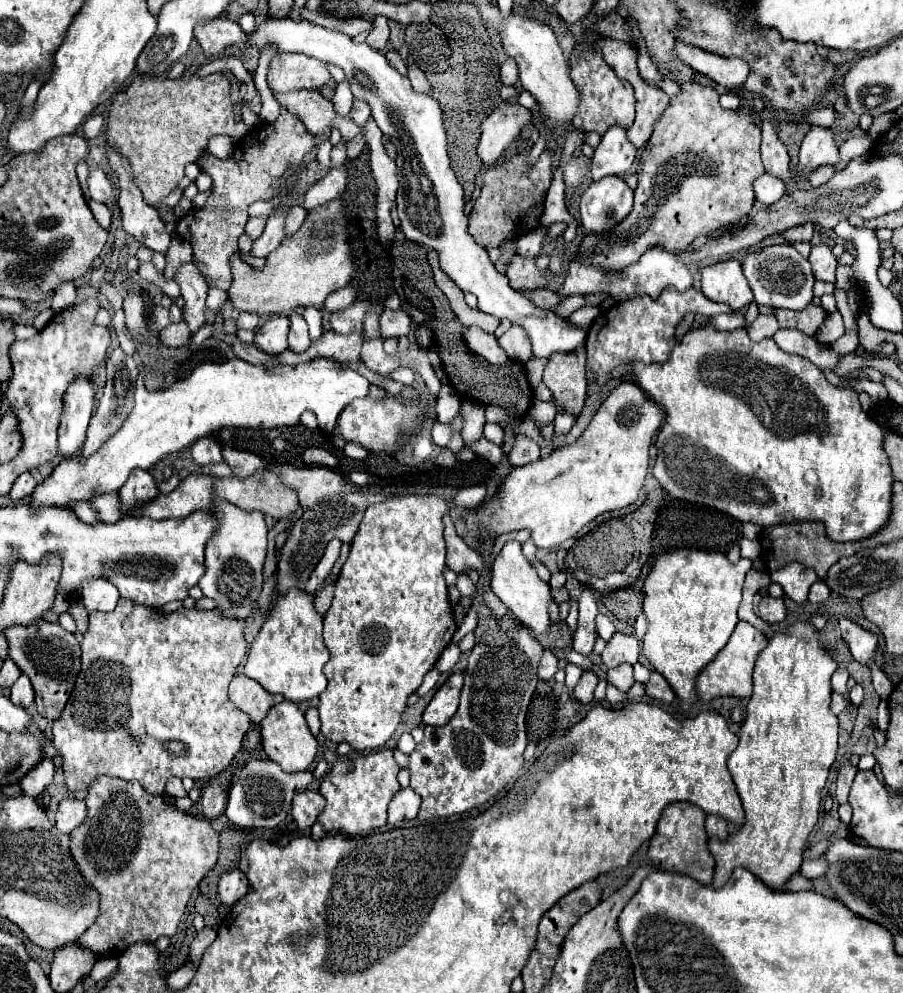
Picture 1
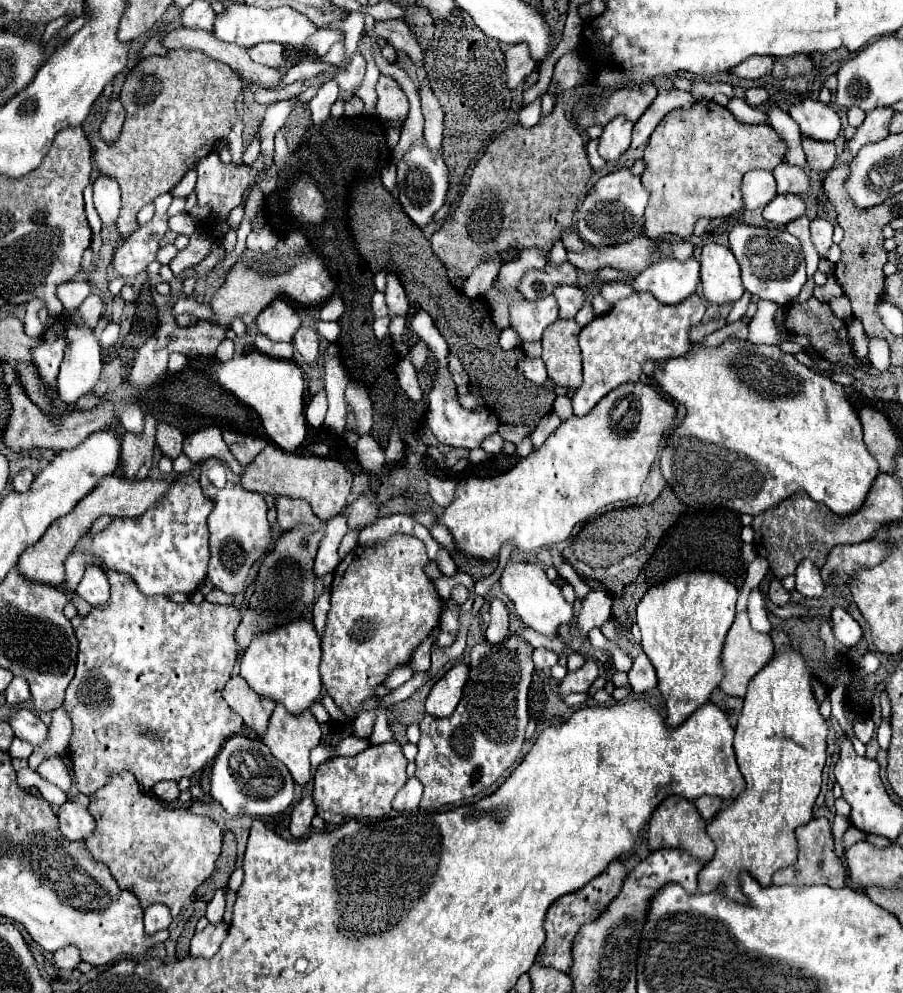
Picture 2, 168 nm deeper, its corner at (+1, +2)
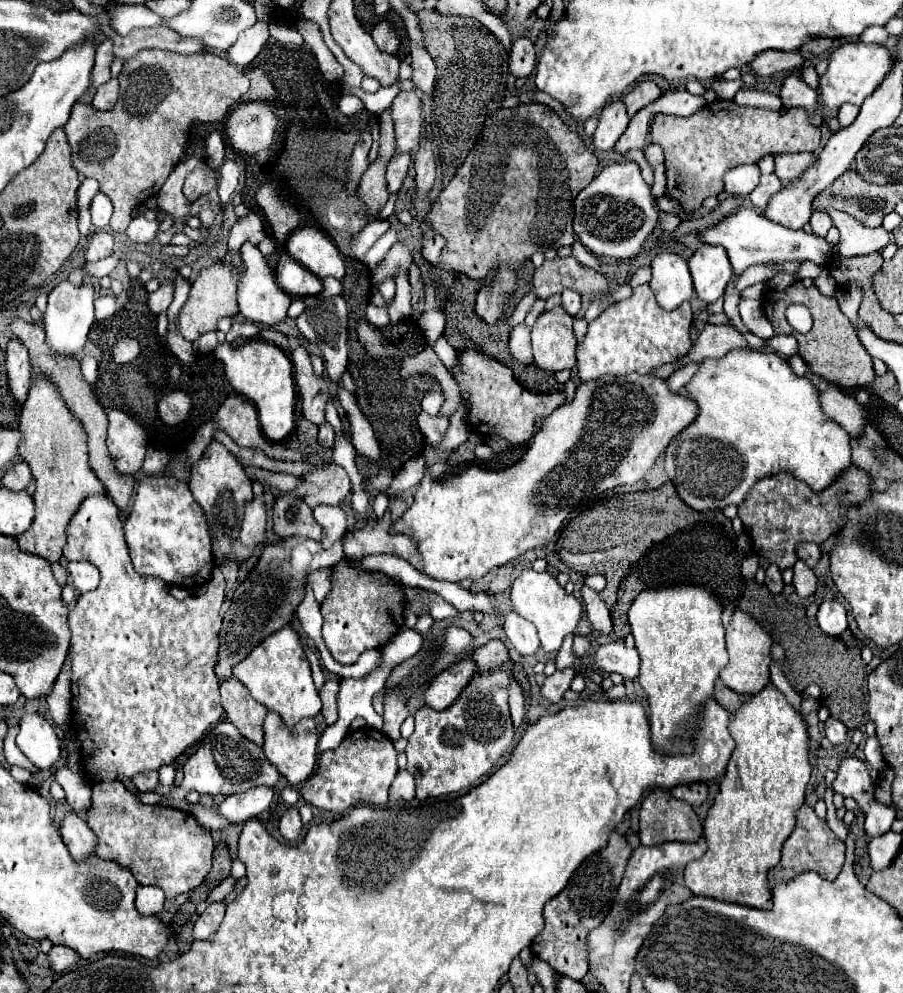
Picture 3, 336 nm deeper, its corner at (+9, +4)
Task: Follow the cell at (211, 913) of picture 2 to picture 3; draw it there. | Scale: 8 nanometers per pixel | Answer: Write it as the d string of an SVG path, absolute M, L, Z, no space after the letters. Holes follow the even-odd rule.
M225 878L219 886L215 886L215 888L211 890L211 894L209 894L209 898L207 898L207 904L221 902L221 900L233 890L233 886L235 886L235 880L233 880L233 878Z

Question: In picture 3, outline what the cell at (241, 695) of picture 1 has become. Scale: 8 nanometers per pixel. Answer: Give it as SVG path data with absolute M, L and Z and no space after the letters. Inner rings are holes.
M237 678L221 682L221 706L225 708L227 720L237 726L237 730L245 738L263 744L261 724L267 714L267 708L255 702L249 690Z

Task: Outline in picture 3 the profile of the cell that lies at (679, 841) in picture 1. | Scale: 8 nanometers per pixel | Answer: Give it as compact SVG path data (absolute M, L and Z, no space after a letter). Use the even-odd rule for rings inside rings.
M653 790L643 800L639 810L639 824L641 824L641 844L643 846L655 846L663 842L697 842L703 834L701 820L697 818L695 810L689 804L683 804L681 800L675 800L667 790ZM661 822L661 824L659 824ZM663 826L663 832L659 832Z

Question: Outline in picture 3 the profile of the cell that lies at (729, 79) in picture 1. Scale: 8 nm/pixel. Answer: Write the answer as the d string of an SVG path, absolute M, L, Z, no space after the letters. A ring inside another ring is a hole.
M767 50L767 52L761 52L759 56L755 56L755 60L751 60L749 68L751 68L751 72L755 72L759 76L771 76L781 70L793 70L801 64L803 64L803 58L799 52Z

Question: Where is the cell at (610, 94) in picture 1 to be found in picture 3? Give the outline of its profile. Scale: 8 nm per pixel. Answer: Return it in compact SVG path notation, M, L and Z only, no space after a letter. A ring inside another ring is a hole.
M643 80L631 92L623 94L621 100L623 100L625 108L627 108L629 118L633 118L637 114L637 110L641 110L643 106L651 104L653 100L657 100L659 94L661 94L661 90L659 90L659 86L653 80Z

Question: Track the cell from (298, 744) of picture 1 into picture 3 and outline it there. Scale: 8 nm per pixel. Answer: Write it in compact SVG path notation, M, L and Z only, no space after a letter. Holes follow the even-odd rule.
M269 712L265 716L265 722L263 722L263 732L265 732L265 742L263 742L263 750L265 750L265 756L271 764L275 764L279 768L279 772L291 782L291 784L299 784L299 782L305 782L315 764L317 764L317 740L319 740L319 734L317 734L317 728L315 728L315 722L313 718L303 718L299 724L295 724L295 728L287 728L281 720L281 716L277 712Z

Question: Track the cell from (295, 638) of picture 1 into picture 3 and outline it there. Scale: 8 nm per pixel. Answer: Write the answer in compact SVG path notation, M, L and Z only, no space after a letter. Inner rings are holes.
M283 626L279 632L267 636L267 640L253 648L249 656L233 668L233 676L243 682L243 686L257 702L281 714L289 728L293 728L301 718L315 716L321 710L321 700L311 678L309 660L305 656L299 634L291 626Z

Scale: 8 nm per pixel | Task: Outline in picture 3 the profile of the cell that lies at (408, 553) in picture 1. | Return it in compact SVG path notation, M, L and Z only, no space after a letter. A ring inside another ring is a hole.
M343 558L339 564L335 564L331 568L331 590L325 596L323 604L321 604L321 614L325 618L323 622L323 642L327 646L327 650L331 652L331 656L339 662L339 664L355 664L359 660L359 656L365 650L379 650L383 644L387 644L387 640L391 640L391 636L395 636L395 632L399 632L399 628L405 628L405 594L403 594L403 586L399 580L395 578L381 578L375 580L373 572L363 568L361 564L357 564L357 560L351 558Z

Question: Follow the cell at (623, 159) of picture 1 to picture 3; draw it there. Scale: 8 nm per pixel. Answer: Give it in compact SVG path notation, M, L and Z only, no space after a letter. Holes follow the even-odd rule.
M611 102L609 106L605 106L599 116L597 132L593 136L595 150L599 150L599 152L613 150L613 146L617 144L617 140L625 132L627 124L629 124L629 116L627 116L625 106L621 102Z

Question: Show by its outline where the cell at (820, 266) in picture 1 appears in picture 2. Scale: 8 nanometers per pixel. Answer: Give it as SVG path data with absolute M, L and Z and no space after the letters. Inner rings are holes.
M815 218L811 222L811 236L813 236L813 244L815 244L819 256L825 258L829 246L833 244L833 224L825 218Z

